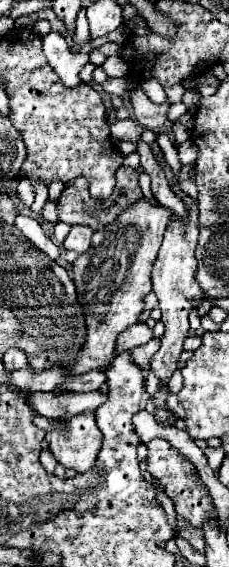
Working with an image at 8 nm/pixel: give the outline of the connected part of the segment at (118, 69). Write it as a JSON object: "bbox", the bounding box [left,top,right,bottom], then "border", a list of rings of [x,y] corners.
{"bbox":[102,54,130,80],"border":[[[118,54],[108,56],[106,62],[102,64],[102,68],[108,74],[108,78],[126,78],[128,80],[128,76],[130,76],[128,74],[128,66],[124,64],[124,60]]]}

